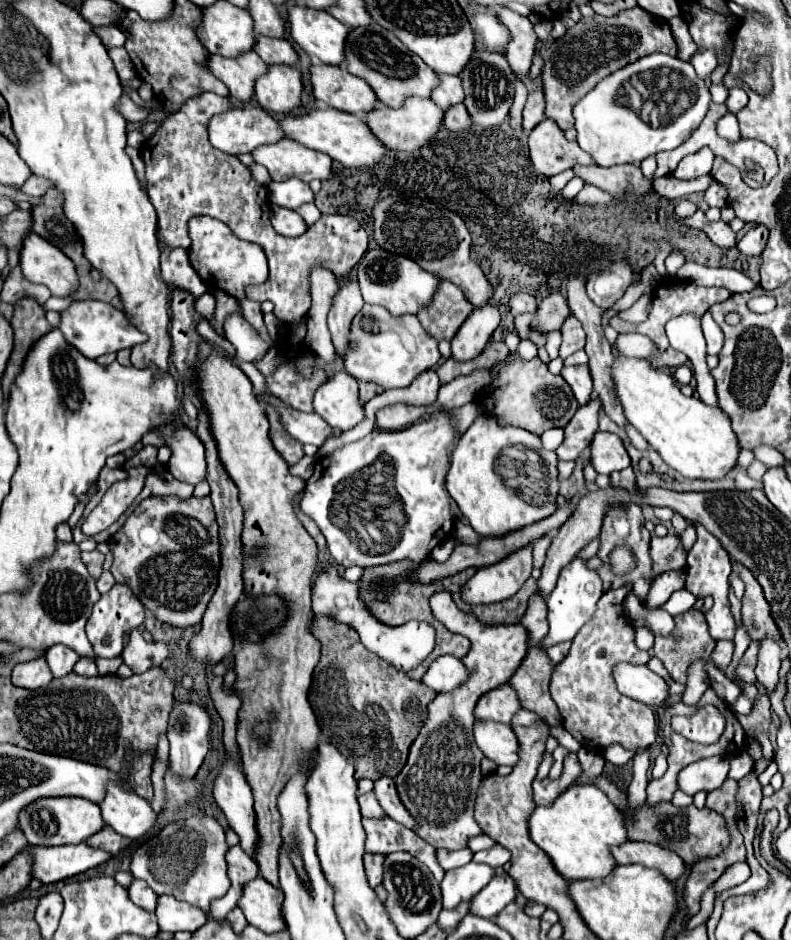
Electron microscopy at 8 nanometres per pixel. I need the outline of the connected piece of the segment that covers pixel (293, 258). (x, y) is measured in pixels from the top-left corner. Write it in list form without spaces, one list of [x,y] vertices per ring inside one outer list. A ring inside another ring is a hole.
[[[200,93],[188,99],[180,111],[170,113],[142,151],[146,163],[146,191],[158,213],[158,235],[170,247],[190,247],[188,221],[196,215],[210,215],[226,223],[238,239],[260,245],[268,259],[270,277],[262,285],[246,287],[246,297],[252,301],[272,301],[274,315],[284,327],[292,329],[310,309],[310,269],[314,265],[326,265],[336,279],[346,277],[366,253],[368,235],[350,215],[322,215],[296,239],[278,235],[270,225],[270,203],[262,185],[254,181],[250,169],[238,157],[214,149],[208,141],[206,125],[210,117],[232,107],[228,97]]]

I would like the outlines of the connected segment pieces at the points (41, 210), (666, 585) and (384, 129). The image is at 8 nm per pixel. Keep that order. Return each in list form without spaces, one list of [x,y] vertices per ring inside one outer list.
[[[50,189],[42,197],[42,203],[32,207],[32,217],[34,217],[32,231],[44,237],[46,241],[50,241],[52,245],[56,245],[64,255],[68,255],[74,261],[80,277],[80,287],[76,293],[72,293],[72,297],[82,301],[88,299],[90,293],[94,291],[94,283],[90,277],[92,265],[84,257],[84,245],[82,245],[82,239],[78,237],[78,231],[64,215],[62,193],[58,193],[56,189]]]
[[[668,571],[658,575],[652,583],[650,583],[650,591],[646,595],[644,605],[656,608],[664,604],[676,589],[684,588],[686,575],[684,571]]]
[[[408,97],[404,107],[400,107],[400,109],[390,109],[386,105],[378,105],[374,111],[370,111],[368,127],[386,147],[410,153],[410,151],[422,149],[424,145],[428,145],[434,139],[434,135],[442,127],[442,117],[444,117],[444,111],[438,105],[434,105],[432,99]]]

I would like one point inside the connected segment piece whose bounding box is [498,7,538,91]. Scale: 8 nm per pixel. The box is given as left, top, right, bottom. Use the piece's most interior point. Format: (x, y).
(519, 52)

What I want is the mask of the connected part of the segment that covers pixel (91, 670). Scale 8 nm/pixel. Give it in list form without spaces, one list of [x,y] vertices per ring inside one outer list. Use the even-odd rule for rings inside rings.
[[[80,659],[74,667],[74,671],[78,671],[80,675],[98,675],[98,669],[96,669],[96,663],[92,659]]]

